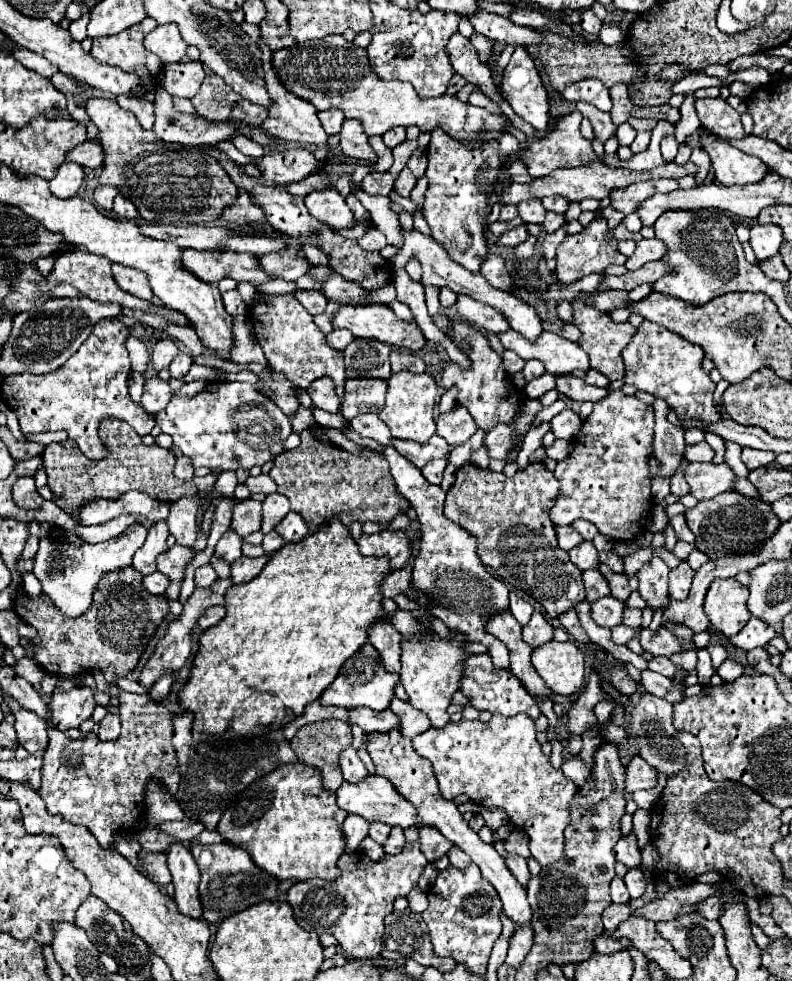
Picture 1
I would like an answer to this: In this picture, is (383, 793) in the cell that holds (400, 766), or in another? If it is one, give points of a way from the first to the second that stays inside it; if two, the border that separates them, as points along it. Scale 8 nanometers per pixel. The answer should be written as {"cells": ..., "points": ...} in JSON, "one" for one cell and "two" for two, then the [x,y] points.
{"cells":"two","points":[[377,775],[387,778],[391,782],[392,787],[397,789],[400,797],[411,802],[416,808],[420,821],[423,821],[424,825]]}

